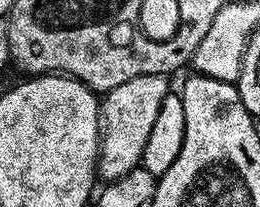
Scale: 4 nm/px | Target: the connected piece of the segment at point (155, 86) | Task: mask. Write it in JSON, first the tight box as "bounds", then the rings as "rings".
{"bounds":[97,74,169,182],"rings":[[[141,74],[141,78],[133,78],[129,82],[124,82],[122,86],[117,86],[109,90],[102,97],[99,106],[99,166],[97,176],[100,181],[110,182],[129,174],[129,170],[140,167],[145,142],[149,139],[149,133],[153,131],[153,121],[161,110],[161,102],[169,95],[168,77],[157,74]]]}

